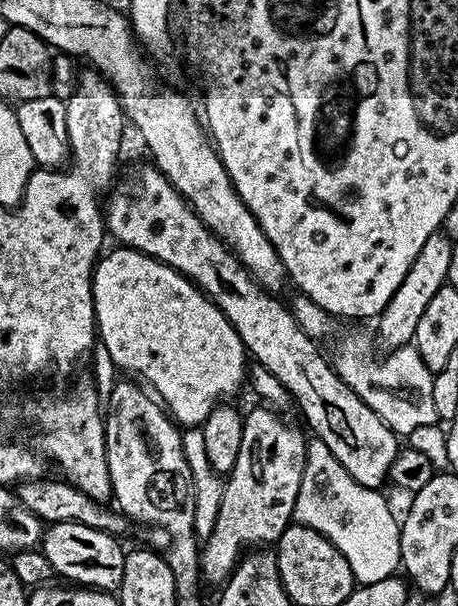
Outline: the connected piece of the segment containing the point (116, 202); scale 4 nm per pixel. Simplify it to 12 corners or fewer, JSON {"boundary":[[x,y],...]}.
{"boundary":[[155,164],[107,232],[194,281],[319,441],[380,489],[397,435]]}

